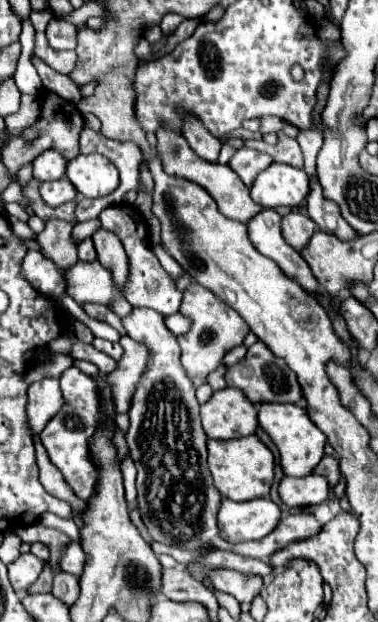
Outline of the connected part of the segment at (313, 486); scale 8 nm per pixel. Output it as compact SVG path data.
M310 474L306 478L284 476L278 486L278 492L282 502L292 508L316 506L328 498L328 480L318 474Z

